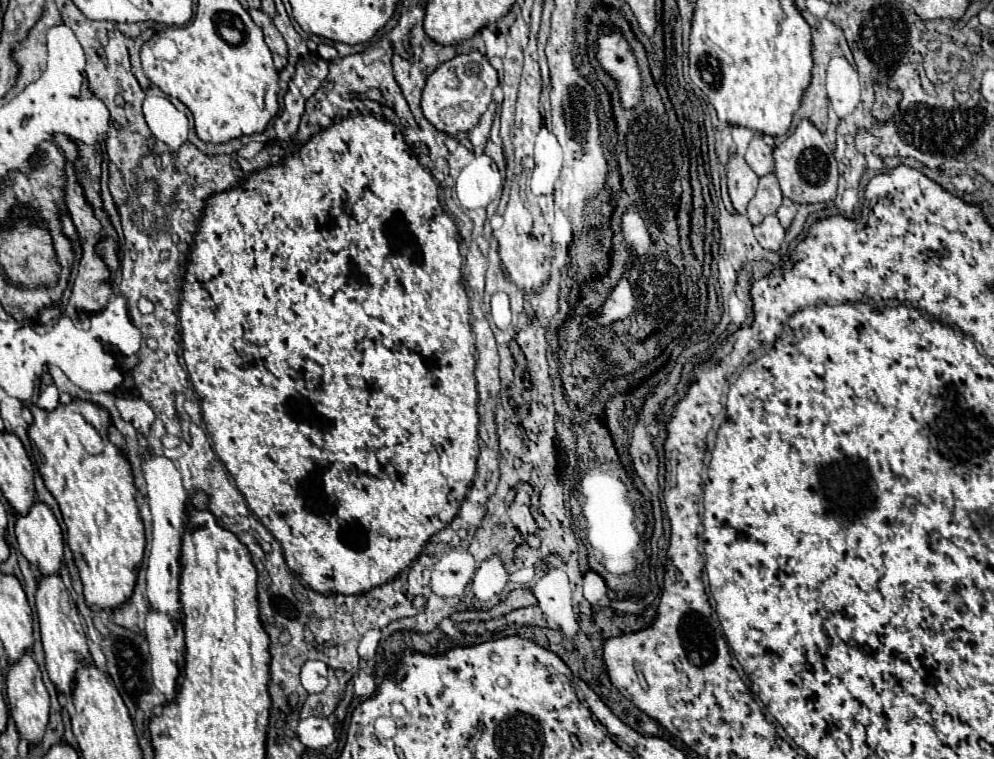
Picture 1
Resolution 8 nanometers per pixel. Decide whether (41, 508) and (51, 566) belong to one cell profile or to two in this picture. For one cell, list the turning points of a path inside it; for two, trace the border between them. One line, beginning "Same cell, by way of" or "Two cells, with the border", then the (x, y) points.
Same cell, by way of (49, 523), (39, 542), (46, 561)

